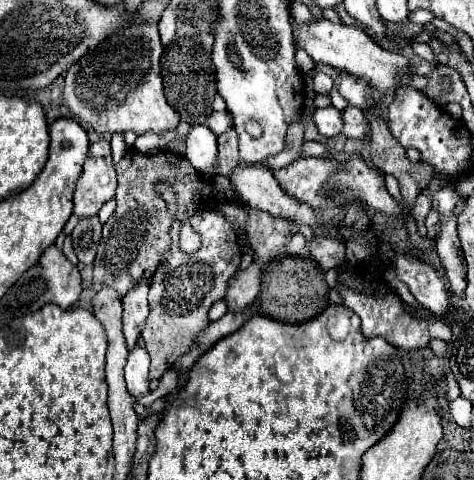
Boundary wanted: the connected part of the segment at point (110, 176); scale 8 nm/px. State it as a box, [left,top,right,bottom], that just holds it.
[73,139,117,217]

